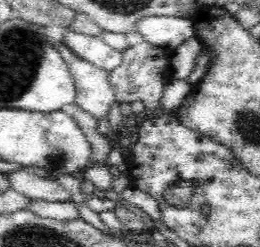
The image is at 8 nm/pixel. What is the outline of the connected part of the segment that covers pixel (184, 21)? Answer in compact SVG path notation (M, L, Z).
M150 16L137 23L137 34L155 47L175 49L184 41L197 37L194 18Z

